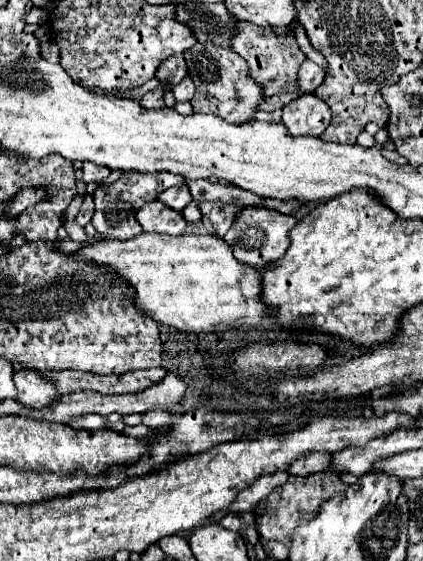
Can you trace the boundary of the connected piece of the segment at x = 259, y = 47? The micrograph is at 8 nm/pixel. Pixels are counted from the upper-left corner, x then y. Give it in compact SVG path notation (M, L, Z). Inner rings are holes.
M238 21L238 25L232 29L234 37L232 37L232 49L244 57L250 65L250 75L254 77L254 81L258 81L258 85L262 85L264 89L264 97L272 97L272 95L282 95L282 93L290 93L290 91L298 91L298 83L296 83L296 73L300 69L300 65L304 63L304 53L298 49L298 43L292 41L288 31L282 29L258 29L258 25L246 25L242 21Z

